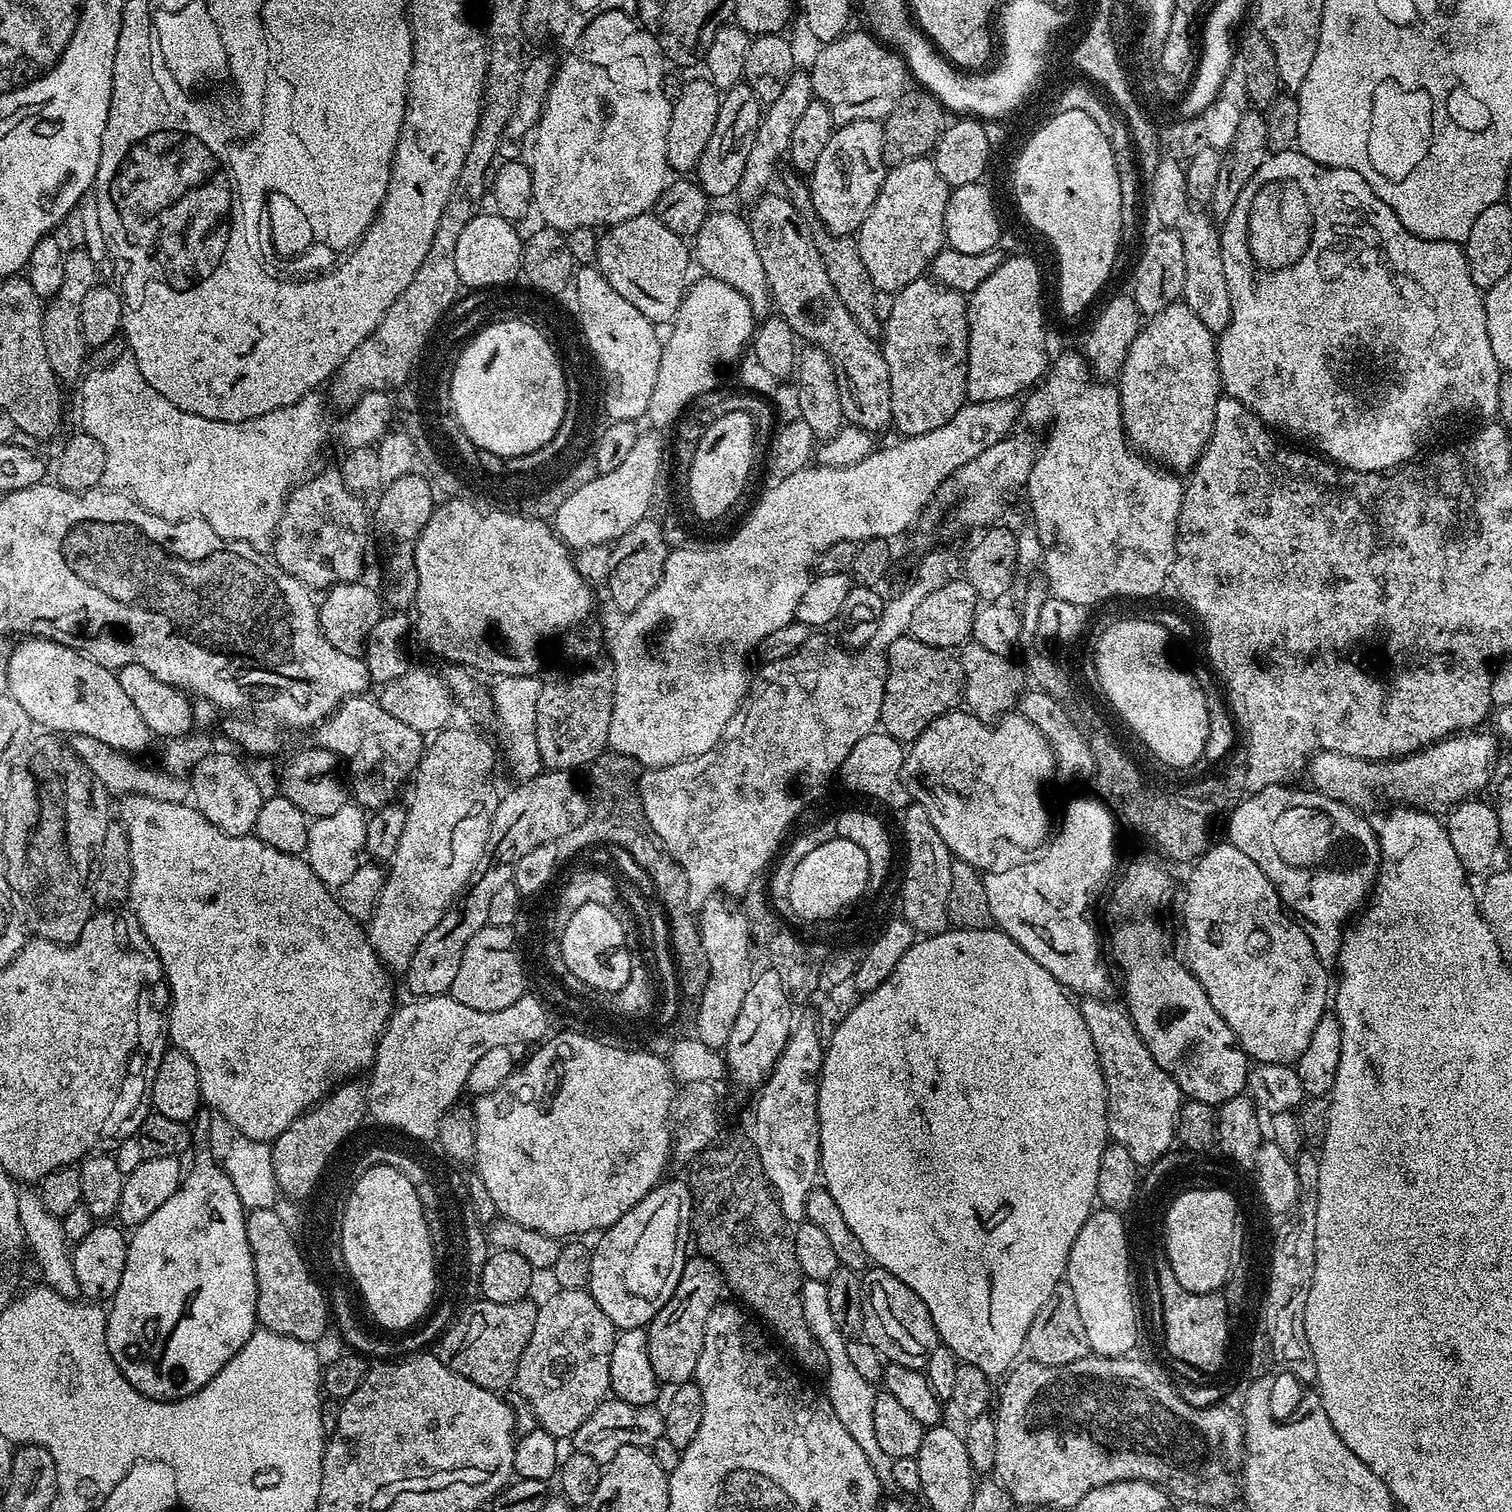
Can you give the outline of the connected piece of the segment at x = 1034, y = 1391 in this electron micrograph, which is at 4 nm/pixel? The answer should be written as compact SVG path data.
M1089 1354L1086 1357L1078 1358L1077 1361L1070 1362L1068 1365L1060 1365L1060 1366L1050 1366L1050 1365L1040 1365L1038 1361L1031 1359L1031 1358L1024 1358L1019 1361L1003 1377L1002 1383L1004 1385L999 1385L998 1388L998 1403L995 1405L994 1408L994 1419L996 1421L996 1428L997 1428L997 1445L995 1447L995 1455L994 1455L994 1462L995 1462L995 1469L994 1469L994 1476L995 1479L999 1481L999 1484L1005 1488L1006 1491L1011 1494L1013 1499L1016 1501L1017 1504L1020 1506L1026 1506L1026 1504L1049 1504L1052 1508L1064 1508L1064 1510L1071 1510L1078 1502L1082 1502L1082 1498L1086 1494L1090 1494L1090 1490L1094 1490L1098 1486L1106 1486L1107 1484L1113 1484L1114 1482L1126 1482L1127 1480L1145 1480L1146 1482L1150 1482L1151 1484L1157 1484L1159 1488L1164 1489L1165 1492L1168 1493L1169 1497L1173 1501L1179 1502L1179 1500L1185 1500L1188 1504L1205 1504L1208 1508L1220 1508L1223 1504L1228 1504L1231 1502L1232 1499L1239 1497L1242 1492L1241 1485L1238 1483L1238 1476L1236 1476L1232 1471L1237 1471L1238 1465L1241 1463L1242 1460L1242 1453L1244 1450L1244 1417L1241 1415L1239 1411L1236 1412L1232 1408L1220 1408L1221 1406L1213 1406L1213 1407L1206 1407L1206 1408L1196 1408L1194 1405L1190 1405L1187 1401L1180 1395L1177 1385L1175 1383L1168 1384L1168 1380L1166 1377L1163 1376L1162 1373L1159 1372L1158 1369L1155 1368L1152 1364L1147 1364L1144 1360L1132 1360L1133 1357L1131 1355L1127 1356L1097 1356L1095 1354Z

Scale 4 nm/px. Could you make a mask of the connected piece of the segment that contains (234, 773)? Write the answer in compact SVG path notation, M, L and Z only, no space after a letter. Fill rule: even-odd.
M218 750L206 755L192 767L190 784L193 805L218 829L231 837L247 836L255 829L263 800L249 767L234 755Z

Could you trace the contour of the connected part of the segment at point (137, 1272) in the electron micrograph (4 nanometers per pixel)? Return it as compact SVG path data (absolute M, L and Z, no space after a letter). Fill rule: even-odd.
M219 1163L191 1166L186 1175L181 1179L178 1190L146 1218L146 1222L135 1225L128 1241L126 1254L126 1270L122 1274L122 1282L118 1282L118 1290L111 1298L110 1307L107 1309L108 1325L106 1326L106 1346L110 1350L110 1358L122 1370L122 1374L142 1395L149 1396L152 1400L181 1400L193 1396L202 1386L206 1386L214 1377L242 1350L242 1346L257 1331L256 1319L256 1275L254 1262L250 1254L250 1242L246 1238L246 1209L240 1201L238 1190L231 1181L224 1168Z

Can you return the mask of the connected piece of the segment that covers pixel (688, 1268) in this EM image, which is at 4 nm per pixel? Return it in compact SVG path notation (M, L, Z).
M699 1254L685 1259L682 1278L674 1294L670 1294L670 1302L658 1310L646 1328L650 1366L654 1366L654 1374L661 1385L687 1384L695 1377L698 1354L702 1354L706 1318L710 1318L710 1310L721 1299L720 1288L722 1289L722 1277L714 1262Z

